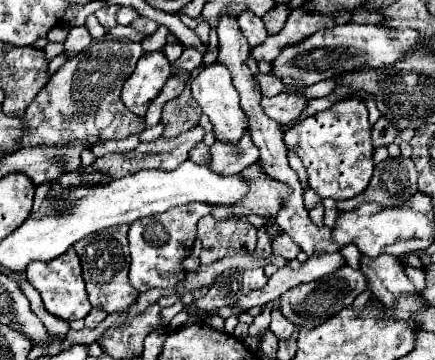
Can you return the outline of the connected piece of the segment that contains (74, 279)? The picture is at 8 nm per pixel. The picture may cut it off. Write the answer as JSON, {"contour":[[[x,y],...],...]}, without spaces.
{"contour":[[[68,249],[68,253],[64,253],[64,257],[56,257],[56,261],[32,261],[32,265],[28,265],[28,269],[26,269],[26,277],[40,291],[44,307],[52,315],[56,315],[64,321],[82,319],[88,315],[88,309],[92,309],[92,305],[88,301],[84,279],[82,279],[80,259],[74,249]]]}

